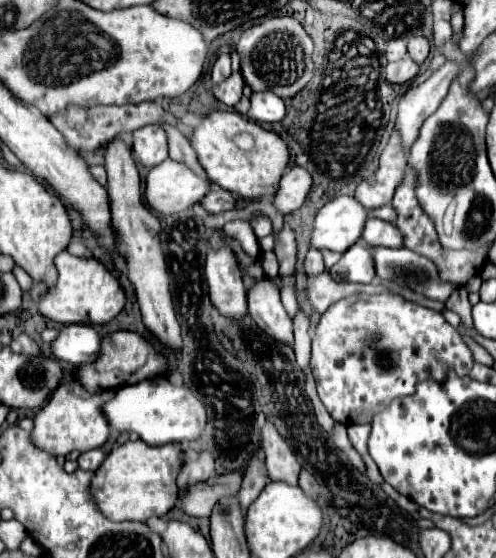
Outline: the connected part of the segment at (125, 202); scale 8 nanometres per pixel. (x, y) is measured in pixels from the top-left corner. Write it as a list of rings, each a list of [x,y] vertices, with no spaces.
[[[121,135],[113,137],[105,147],[105,171],[107,171],[111,219],[117,235],[117,255],[123,259],[125,273],[135,287],[143,323],[163,343],[167,343],[173,349],[179,349],[179,343],[181,343],[179,323],[175,319],[175,311],[171,303],[167,263],[165,263],[165,253],[161,249],[161,219],[147,207],[147,203],[141,197],[141,175],[133,161],[131,147]]]

